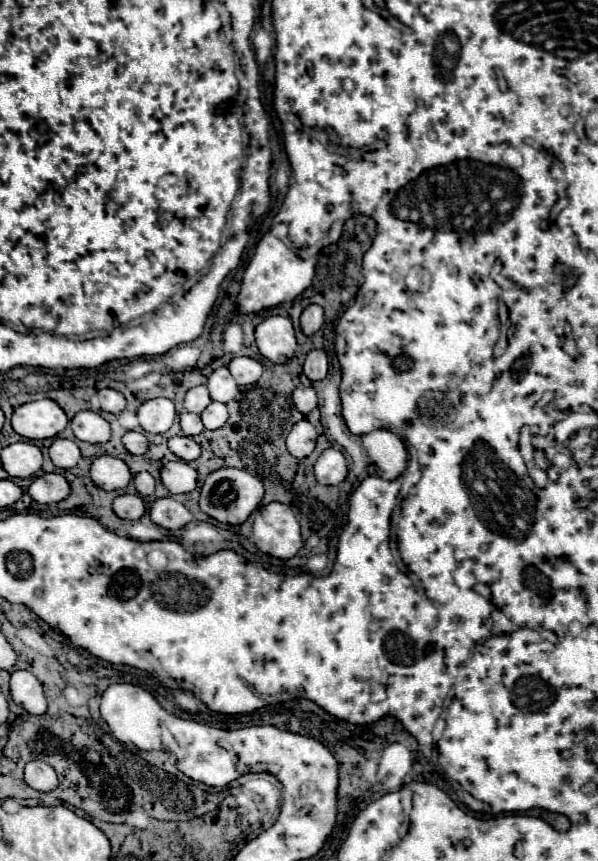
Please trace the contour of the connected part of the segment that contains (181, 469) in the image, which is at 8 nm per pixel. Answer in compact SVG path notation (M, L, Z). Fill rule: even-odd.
M170 461L162 467L160 477L170 493L190 493L196 489L198 473L184 461Z

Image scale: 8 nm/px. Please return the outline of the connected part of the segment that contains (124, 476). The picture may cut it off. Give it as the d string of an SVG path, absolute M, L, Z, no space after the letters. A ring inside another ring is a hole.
M102 455L92 461L90 477L100 489L116 491L116 489L124 489L130 483L132 473L122 459L112 455Z

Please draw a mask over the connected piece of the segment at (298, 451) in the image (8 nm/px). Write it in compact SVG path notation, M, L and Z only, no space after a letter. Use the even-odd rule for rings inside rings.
M302 419L302 421L298 421L298 423L292 427L292 431L288 433L288 439L286 439L288 451L290 451L294 457L304 459L304 457L308 457L308 455L314 451L314 447L316 447L316 437L318 437L316 427L314 427L310 421Z

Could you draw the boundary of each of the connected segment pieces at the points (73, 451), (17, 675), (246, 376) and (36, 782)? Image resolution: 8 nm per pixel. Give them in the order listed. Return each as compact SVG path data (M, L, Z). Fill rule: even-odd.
M54 439L54 443L50 445L50 459L56 467L60 469L70 469L74 465L78 465L80 457L80 449L72 439Z
M14 671L10 679L12 701L24 707L30 715L46 713L46 697L42 691L42 683L28 671Z
M234 357L228 365L228 371L238 385L254 385L262 377L262 365L250 357Z
M30 761L24 767L24 781L36 791L54 791L58 787L58 775L42 761Z

